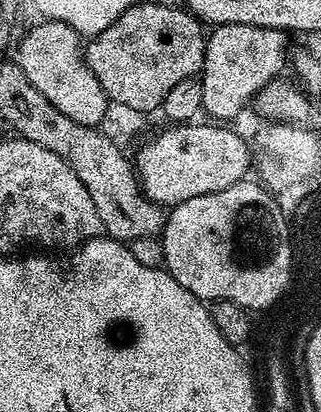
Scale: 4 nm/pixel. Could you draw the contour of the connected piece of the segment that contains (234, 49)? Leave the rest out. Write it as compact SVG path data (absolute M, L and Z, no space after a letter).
M251 24L212 27L205 39L204 64L199 75L203 88L202 111L217 122L231 122L237 117L266 84L284 73L282 70L289 62L289 38L286 31Z

